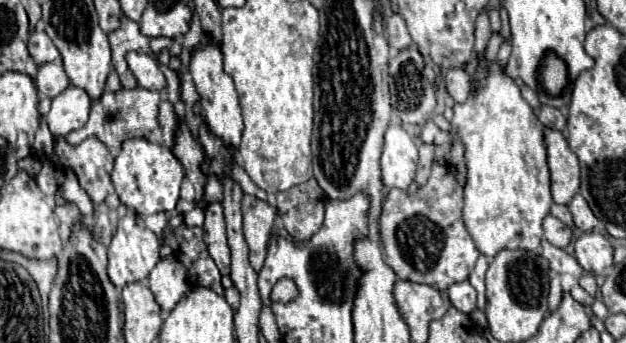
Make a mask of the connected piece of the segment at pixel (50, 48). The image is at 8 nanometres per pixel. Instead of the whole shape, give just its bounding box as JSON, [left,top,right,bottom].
[27,31,59,65]

